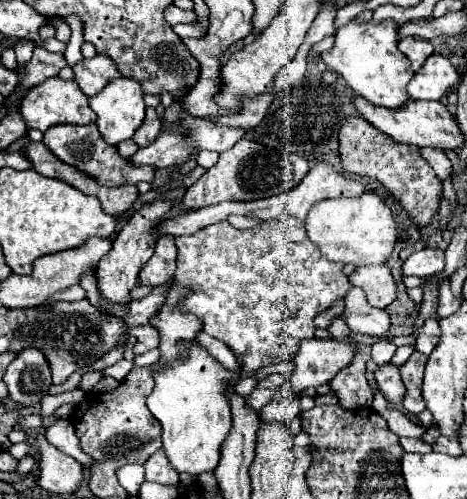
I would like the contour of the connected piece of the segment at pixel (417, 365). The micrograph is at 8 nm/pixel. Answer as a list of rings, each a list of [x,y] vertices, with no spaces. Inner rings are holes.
[[[413,351],[409,361],[405,365],[401,365],[401,377],[405,379],[407,395],[413,397],[413,401],[417,401],[417,403],[423,403],[423,397],[421,397],[421,383],[423,381],[421,379],[425,373],[425,365],[427,365],[427,357],[419,351]]]

